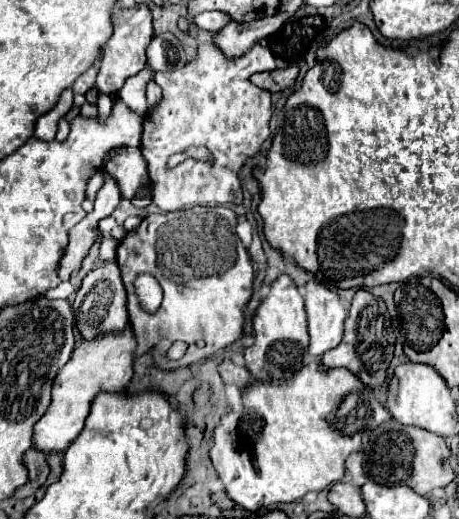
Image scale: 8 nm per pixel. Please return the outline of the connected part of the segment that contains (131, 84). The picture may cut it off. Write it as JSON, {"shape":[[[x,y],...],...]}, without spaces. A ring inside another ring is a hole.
{"shape":[[[142,69],[142,73],[130,77],[124,83],[124,89],[118,93],[118,97],[130,107],[136,109],[138,113],[148,113],[148,105],[146,105],[146,85],[152,81],[152,77],[156,75],[156,71],[152,69]]]}

